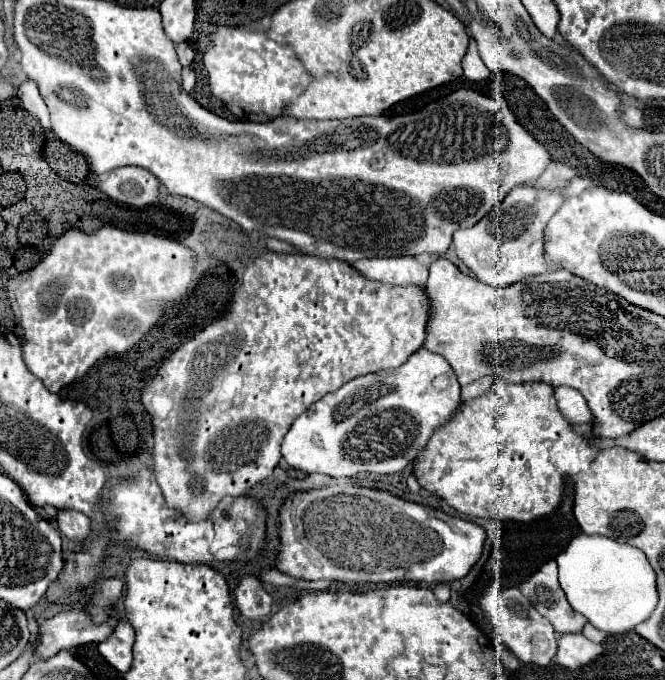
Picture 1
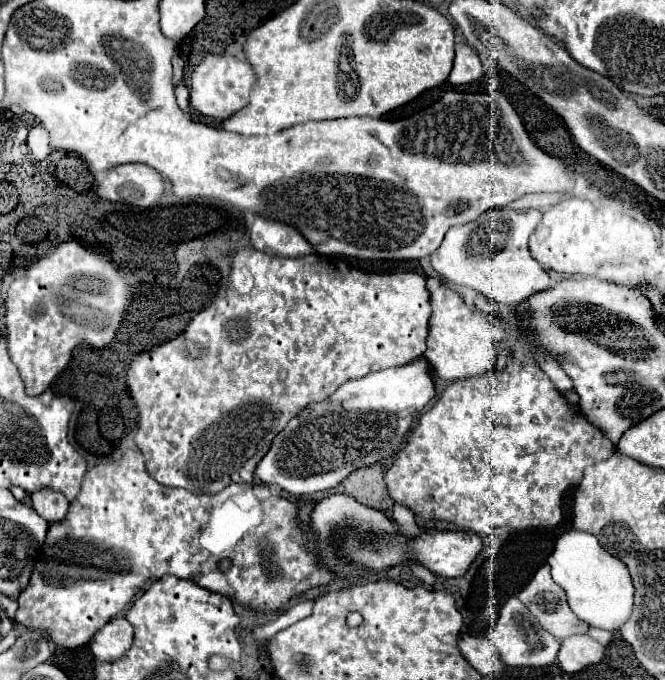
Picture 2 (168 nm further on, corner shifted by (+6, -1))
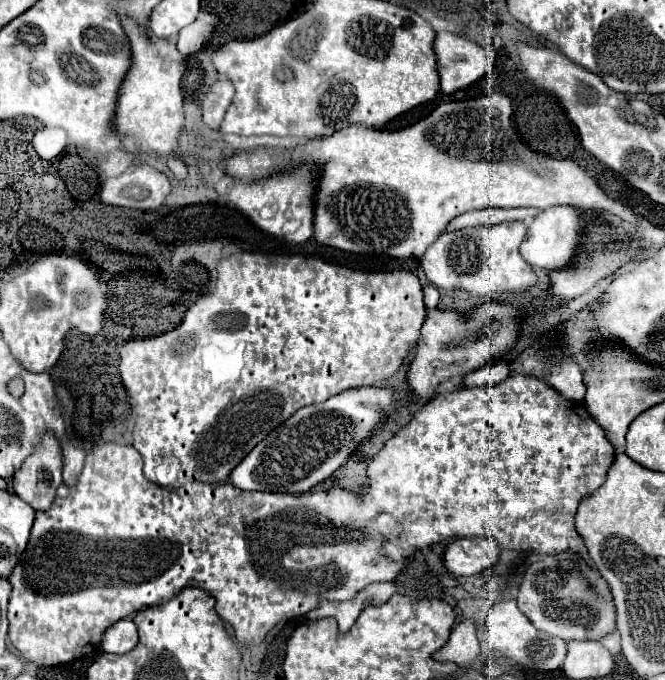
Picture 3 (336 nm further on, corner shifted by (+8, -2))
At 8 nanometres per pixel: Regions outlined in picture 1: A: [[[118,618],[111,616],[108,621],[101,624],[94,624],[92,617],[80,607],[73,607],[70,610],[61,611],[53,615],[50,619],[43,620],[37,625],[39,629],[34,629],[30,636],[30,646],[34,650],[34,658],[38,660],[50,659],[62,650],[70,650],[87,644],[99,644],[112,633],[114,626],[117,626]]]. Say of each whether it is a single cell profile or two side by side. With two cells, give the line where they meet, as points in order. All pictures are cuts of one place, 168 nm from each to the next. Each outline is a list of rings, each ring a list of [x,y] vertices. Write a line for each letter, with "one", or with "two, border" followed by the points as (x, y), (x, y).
A: one

